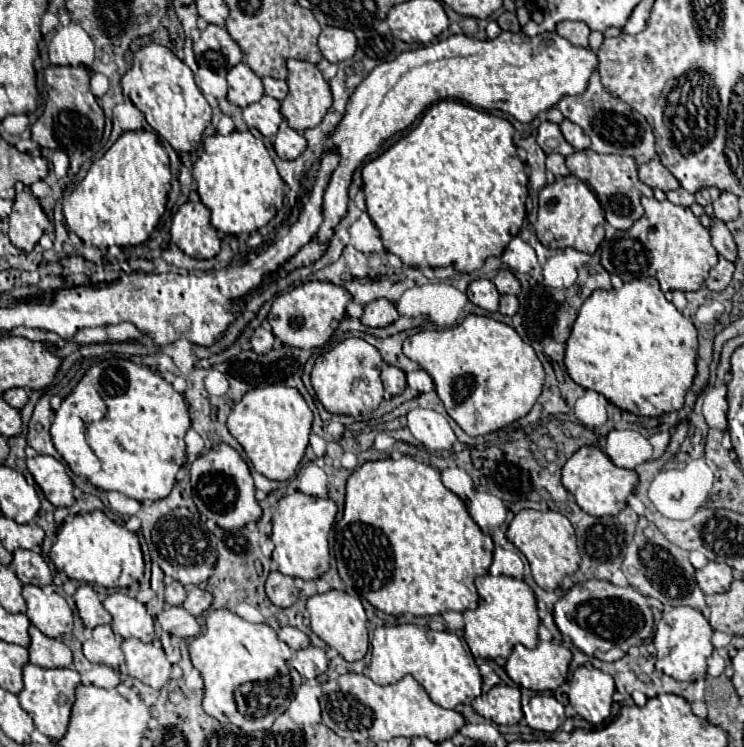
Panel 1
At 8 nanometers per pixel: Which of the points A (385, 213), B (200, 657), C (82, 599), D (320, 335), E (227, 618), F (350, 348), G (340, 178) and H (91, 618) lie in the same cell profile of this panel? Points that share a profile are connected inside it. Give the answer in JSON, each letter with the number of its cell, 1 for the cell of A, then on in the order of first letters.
{"A":1,"B":2,"C":3,"D":4,"E":2,"F":5,"G":6,"H":3}

